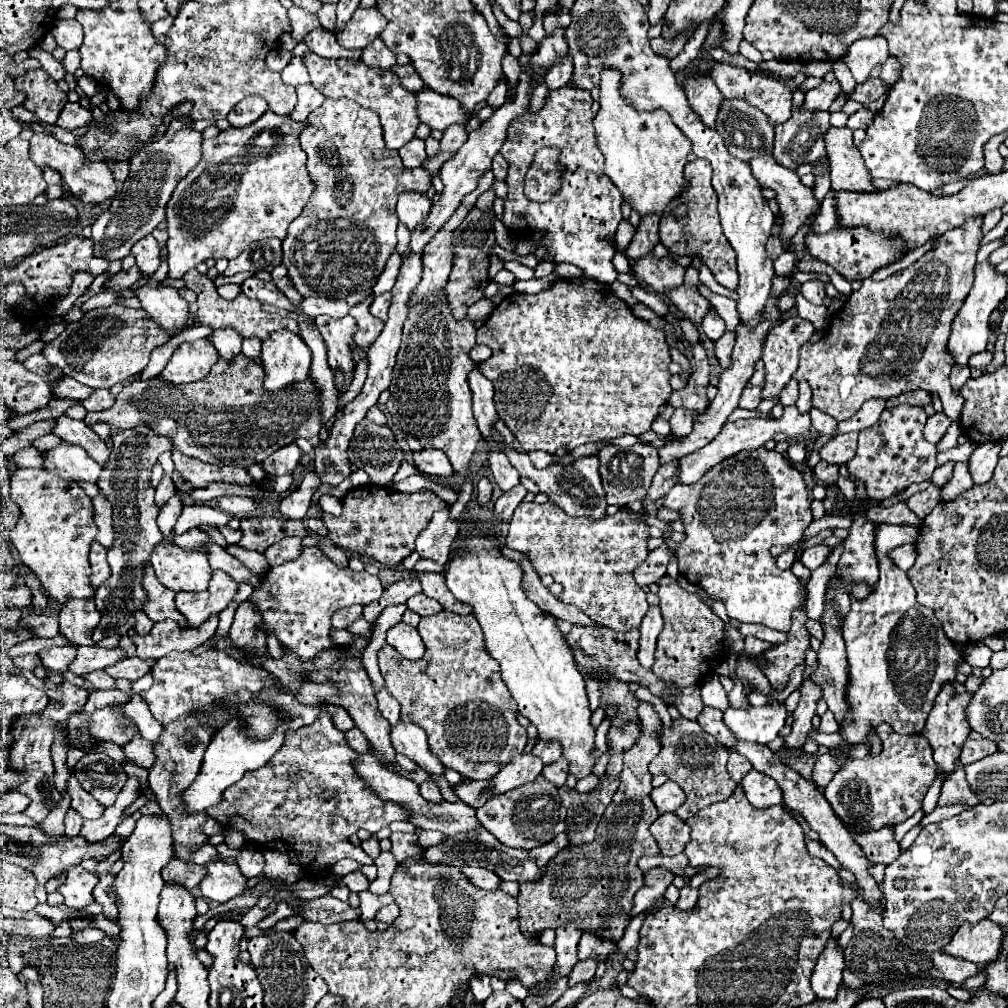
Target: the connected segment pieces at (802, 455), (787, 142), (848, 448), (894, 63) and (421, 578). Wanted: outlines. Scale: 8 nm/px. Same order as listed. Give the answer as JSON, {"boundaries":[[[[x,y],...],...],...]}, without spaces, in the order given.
{"boundaries":[[[[792,442],[792,444],[788,446],[786,454],[788,454],[788,458],[790,458],[792,462],[804,462],[804,460],[806,460],[806,448],[804,448],[802,442]]],[[[798,106],[792,110],[792,118],[786,120],[784,124],[776,124],[774,126],[774,160],[778,160],[778,164],[796,170],[800,164],[812,164],[820,158],[826,156],[826,144],[824,144],[824,134],[830,128],[830,112],[818,110],[818,112],[810,112],[804,106]]],[[[838,434],[838,436],[832,438],[832,442],[826,442],[818,450],[818,454],[820,454],[820,458],[824,462],[842,466],[842,464],[846,464],[854,456],[856,440],[858,440],[858,434]]],[[[888,58],[884,64],[882,64],[882,70],[880,70],[880,80],[882,80],[882,84],[886,86],[886,88],[890,88],[896,80],[898,80],[898,76],[900,76],[900,64],[898,64],[898,60],[896,58]]],[[[412,572],[410,578],[418,580],[420,586],[422,586],[422,592],[428,596],[428,598],[434,598],[438,600],[444,610],[450,610],[450,612],[456,612],[456,614],[472,614],[472,608],[460,600],[456,600],[452,596],[452,592],[446,588],[446,582],[444,582],[444,576],[442,574],[422,574],[422,572]]]]}

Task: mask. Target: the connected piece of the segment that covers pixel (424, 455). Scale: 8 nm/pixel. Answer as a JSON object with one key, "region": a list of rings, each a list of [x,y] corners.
{"region":[[[424,446],[422,450],[414,452],[414,464],[422,474],[428,474],[428,476],[446,476],[448,478],[454,474],[452,464],[446,458],[446,454],[432,446]]]}

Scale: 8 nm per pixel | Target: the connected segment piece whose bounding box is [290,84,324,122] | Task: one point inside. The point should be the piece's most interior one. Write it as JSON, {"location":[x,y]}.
{"location":[309,98]}

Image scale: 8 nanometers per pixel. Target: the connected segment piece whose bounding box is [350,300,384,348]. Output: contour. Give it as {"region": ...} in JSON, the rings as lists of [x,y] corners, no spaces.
{"region":[[[364,300],[362,304],[358,304],[350,310],[350,316],[356,320],[356,326],[358,326],[358,330],[354,334],[354,342],[360,348],[370,346],[380,336],[380,332],[384,328],[384,322],[370,316],[368,308],[370,308],[370,300]]]}

